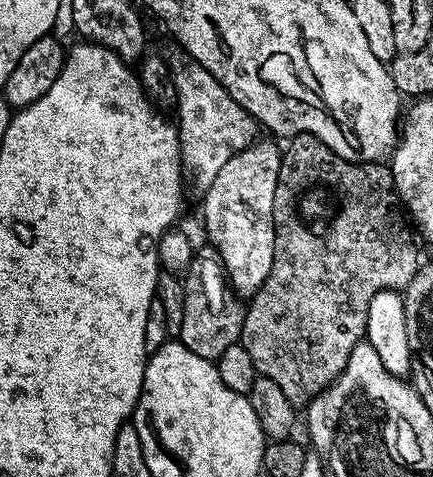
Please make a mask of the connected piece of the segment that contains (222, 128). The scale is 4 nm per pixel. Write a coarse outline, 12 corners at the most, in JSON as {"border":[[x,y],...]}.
{"border":[[174,47],[182,167],[212,187],[260,126],[206,68]]}

